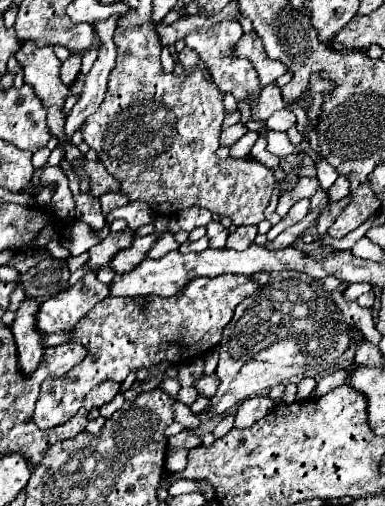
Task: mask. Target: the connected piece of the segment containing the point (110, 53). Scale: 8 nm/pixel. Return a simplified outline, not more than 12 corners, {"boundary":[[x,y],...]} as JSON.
{"boundary":[[118,18],[94,24],[100,56],[86,76],[76,106],[66,116],[64,142],[100,106],[114,68],[112,40]]}

